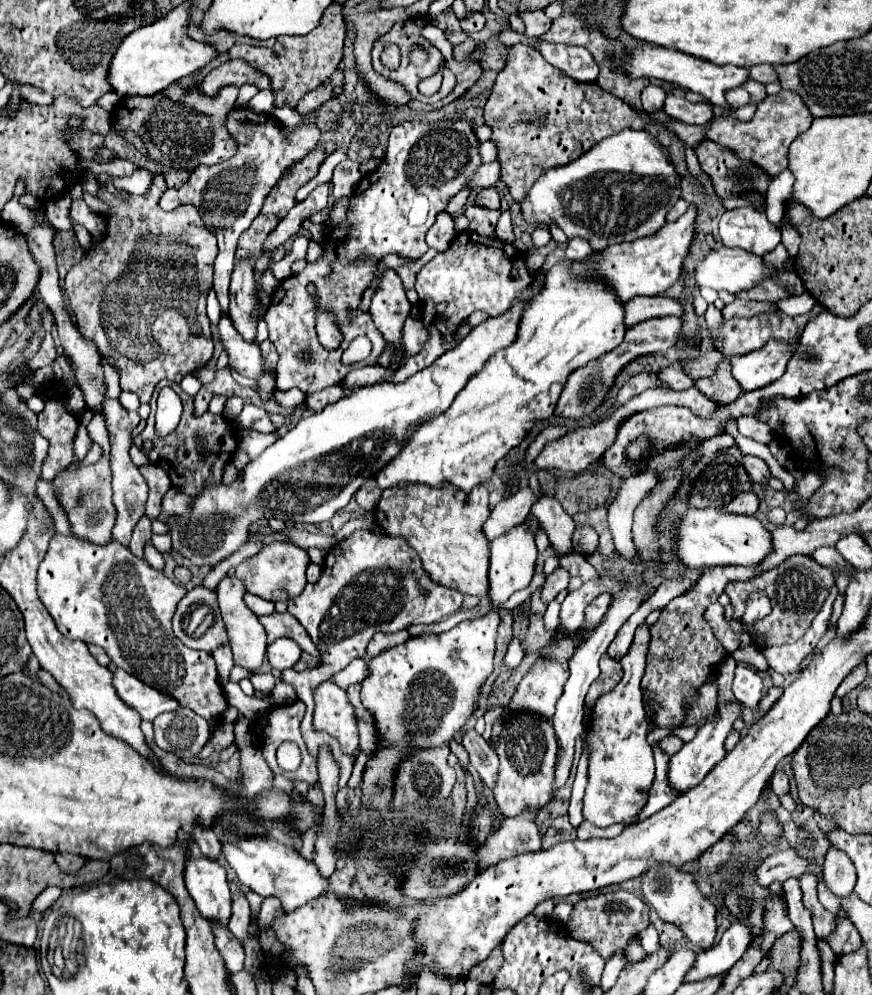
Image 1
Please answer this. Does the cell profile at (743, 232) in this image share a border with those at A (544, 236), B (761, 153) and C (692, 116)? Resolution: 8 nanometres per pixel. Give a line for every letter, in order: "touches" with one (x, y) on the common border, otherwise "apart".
A: apart
B: apart
C: apart

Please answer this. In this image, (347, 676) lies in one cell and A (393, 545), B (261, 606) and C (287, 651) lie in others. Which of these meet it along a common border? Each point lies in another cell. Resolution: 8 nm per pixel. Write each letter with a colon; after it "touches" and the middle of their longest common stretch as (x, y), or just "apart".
A: touches (347, 665)
B: apart
C: apart

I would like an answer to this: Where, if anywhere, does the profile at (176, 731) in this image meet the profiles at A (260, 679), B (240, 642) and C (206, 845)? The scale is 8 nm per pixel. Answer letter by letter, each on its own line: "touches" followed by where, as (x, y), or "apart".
A: apart
B: apart
C: apart

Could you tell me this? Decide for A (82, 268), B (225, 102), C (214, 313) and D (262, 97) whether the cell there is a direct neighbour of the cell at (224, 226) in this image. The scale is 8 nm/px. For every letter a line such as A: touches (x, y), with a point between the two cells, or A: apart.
A: touches (202, 222)
B: touches (231, 137)
C: touches (218, 300)
D: touches (256, 112)

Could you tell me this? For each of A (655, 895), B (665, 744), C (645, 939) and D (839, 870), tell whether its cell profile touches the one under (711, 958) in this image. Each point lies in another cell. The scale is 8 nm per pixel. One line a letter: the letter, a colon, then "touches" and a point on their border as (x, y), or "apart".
A: touches (708, 947)
B: apart
C: apart
D: apart

